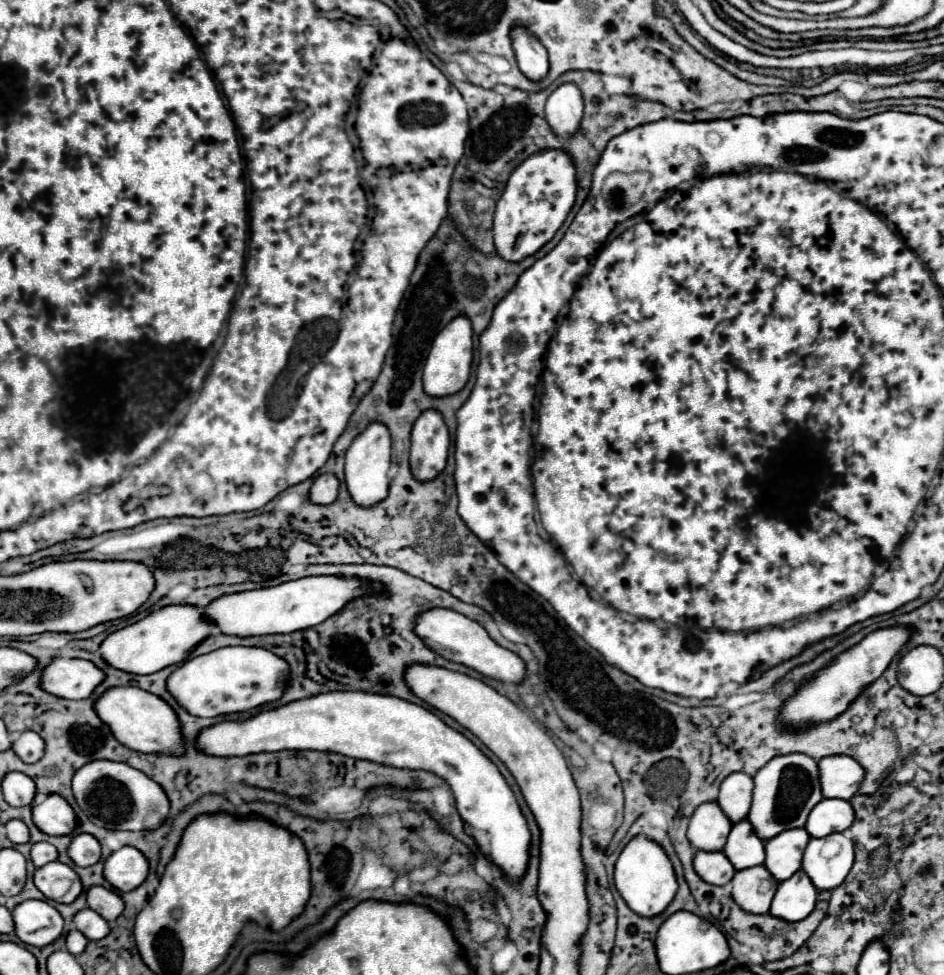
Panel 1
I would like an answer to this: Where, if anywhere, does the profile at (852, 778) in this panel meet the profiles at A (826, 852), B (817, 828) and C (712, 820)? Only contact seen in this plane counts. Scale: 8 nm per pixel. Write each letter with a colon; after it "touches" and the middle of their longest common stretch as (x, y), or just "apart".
A: apart
B: touches (836, 798)
C: apart

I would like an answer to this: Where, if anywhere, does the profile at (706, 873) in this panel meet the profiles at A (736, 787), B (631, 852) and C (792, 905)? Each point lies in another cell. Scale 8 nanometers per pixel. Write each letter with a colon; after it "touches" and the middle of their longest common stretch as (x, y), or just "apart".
A: apart
B: apart
C: apart

